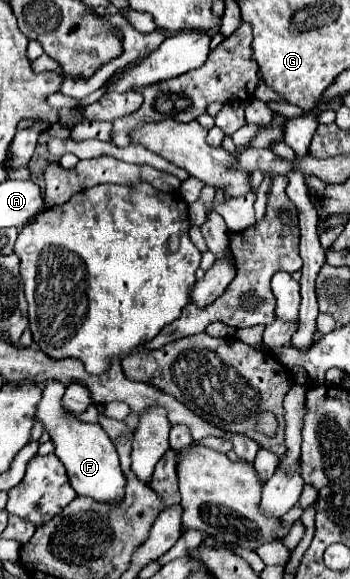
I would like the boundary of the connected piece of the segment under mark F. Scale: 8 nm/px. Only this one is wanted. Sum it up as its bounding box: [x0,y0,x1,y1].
[37,381,127,503]

